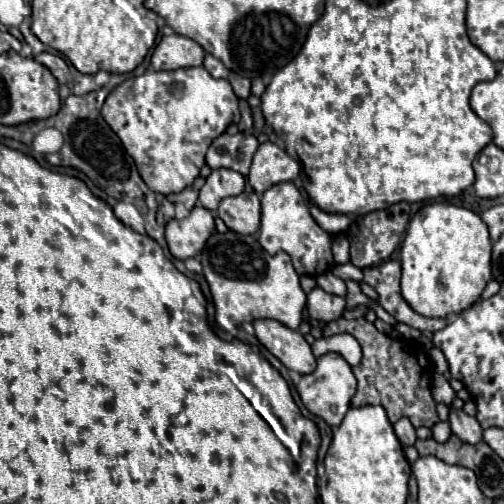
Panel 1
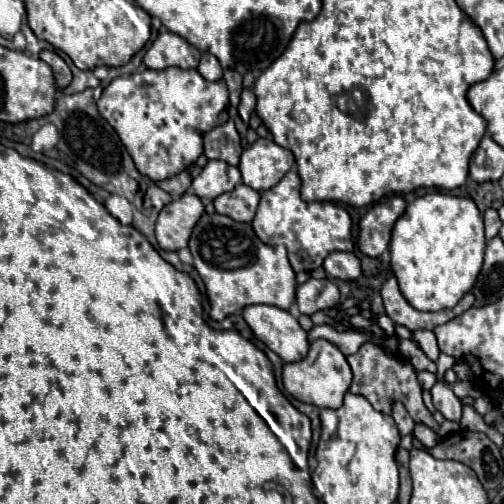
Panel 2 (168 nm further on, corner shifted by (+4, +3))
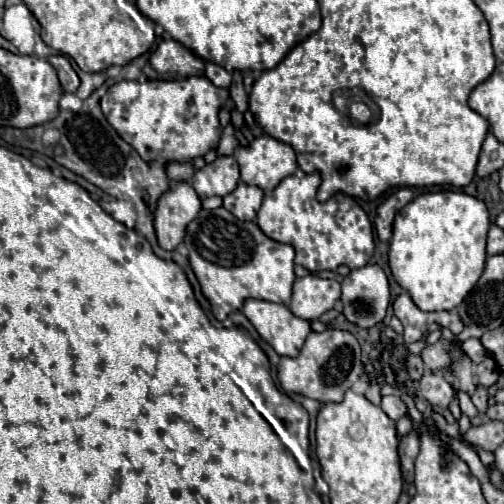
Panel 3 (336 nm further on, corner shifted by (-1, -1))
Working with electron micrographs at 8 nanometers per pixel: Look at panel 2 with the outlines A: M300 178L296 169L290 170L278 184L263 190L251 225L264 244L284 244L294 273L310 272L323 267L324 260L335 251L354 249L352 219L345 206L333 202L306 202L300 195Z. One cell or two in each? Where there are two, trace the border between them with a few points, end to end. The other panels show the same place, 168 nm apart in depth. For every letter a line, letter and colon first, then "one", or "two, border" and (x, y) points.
A: one

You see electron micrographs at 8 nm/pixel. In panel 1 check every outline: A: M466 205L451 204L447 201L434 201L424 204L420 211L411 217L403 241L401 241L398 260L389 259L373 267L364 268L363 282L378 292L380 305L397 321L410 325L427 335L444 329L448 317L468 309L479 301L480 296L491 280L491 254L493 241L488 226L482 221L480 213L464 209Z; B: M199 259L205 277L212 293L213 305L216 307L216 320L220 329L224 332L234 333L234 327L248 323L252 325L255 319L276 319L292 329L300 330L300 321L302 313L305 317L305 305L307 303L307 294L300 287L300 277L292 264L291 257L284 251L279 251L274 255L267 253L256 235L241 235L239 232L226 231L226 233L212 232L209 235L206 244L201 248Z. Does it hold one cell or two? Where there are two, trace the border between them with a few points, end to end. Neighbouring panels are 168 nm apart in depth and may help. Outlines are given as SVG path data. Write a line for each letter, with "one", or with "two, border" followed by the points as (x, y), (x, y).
A: two, border (398, 259), (400, 264), (401, 296), (417, 312), (424, 316), (447, 318)
B: one

